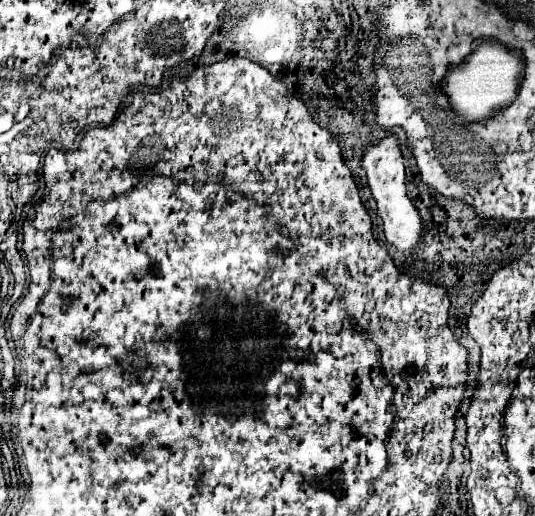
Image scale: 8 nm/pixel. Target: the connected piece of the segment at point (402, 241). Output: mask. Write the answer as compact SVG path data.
M388 136L378 142L378 146L366 148L366 154L362 158L362 168L368 174L368 186L372 190L372 196L378 204L378 212L384 222L384 236L388 242L392 242L400 252L406 256L412 256L418 242L424 236L424 222L416 210L416 206L406 196L406 176L404 176L404 158L398 146L398 140L394 136Z

